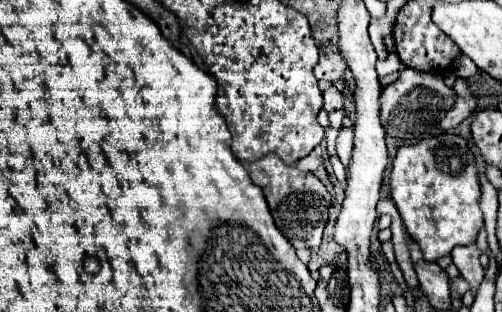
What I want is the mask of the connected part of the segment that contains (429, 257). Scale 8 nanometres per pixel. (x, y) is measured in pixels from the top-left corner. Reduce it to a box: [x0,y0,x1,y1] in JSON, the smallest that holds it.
[390,133,484,261]

